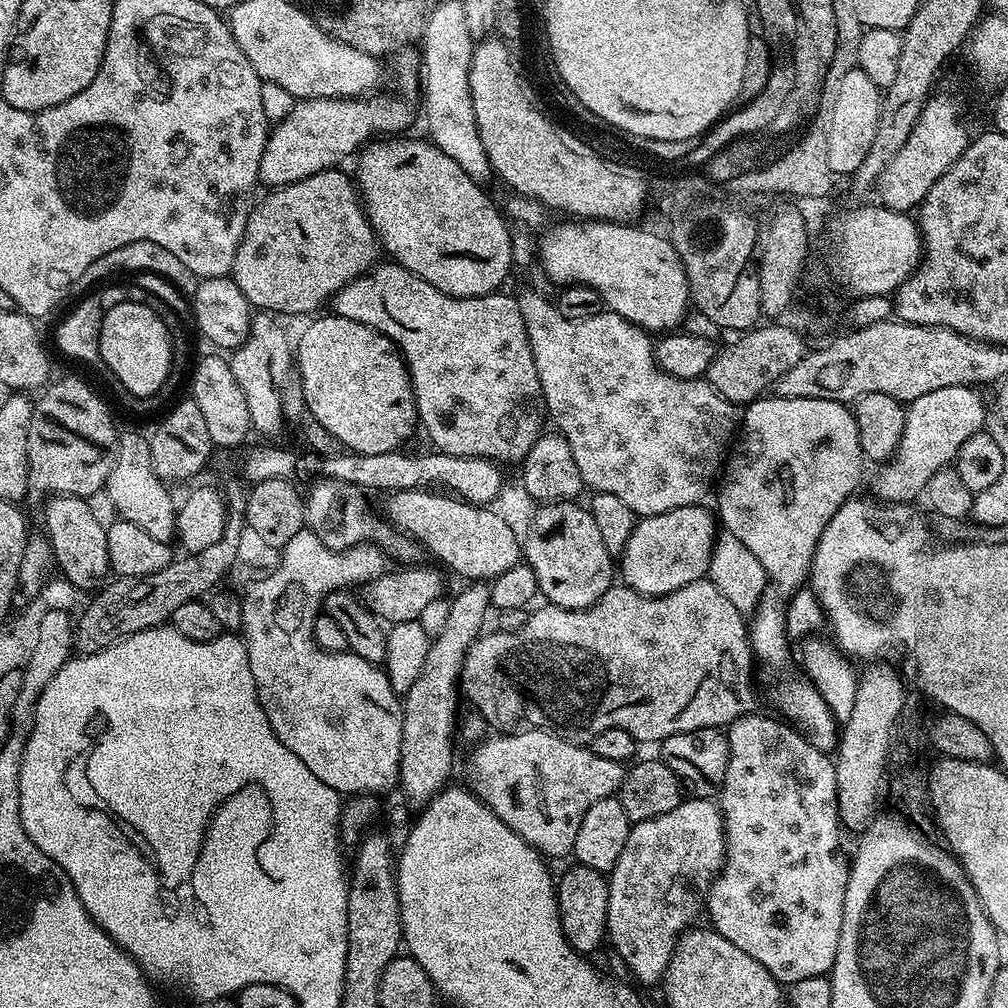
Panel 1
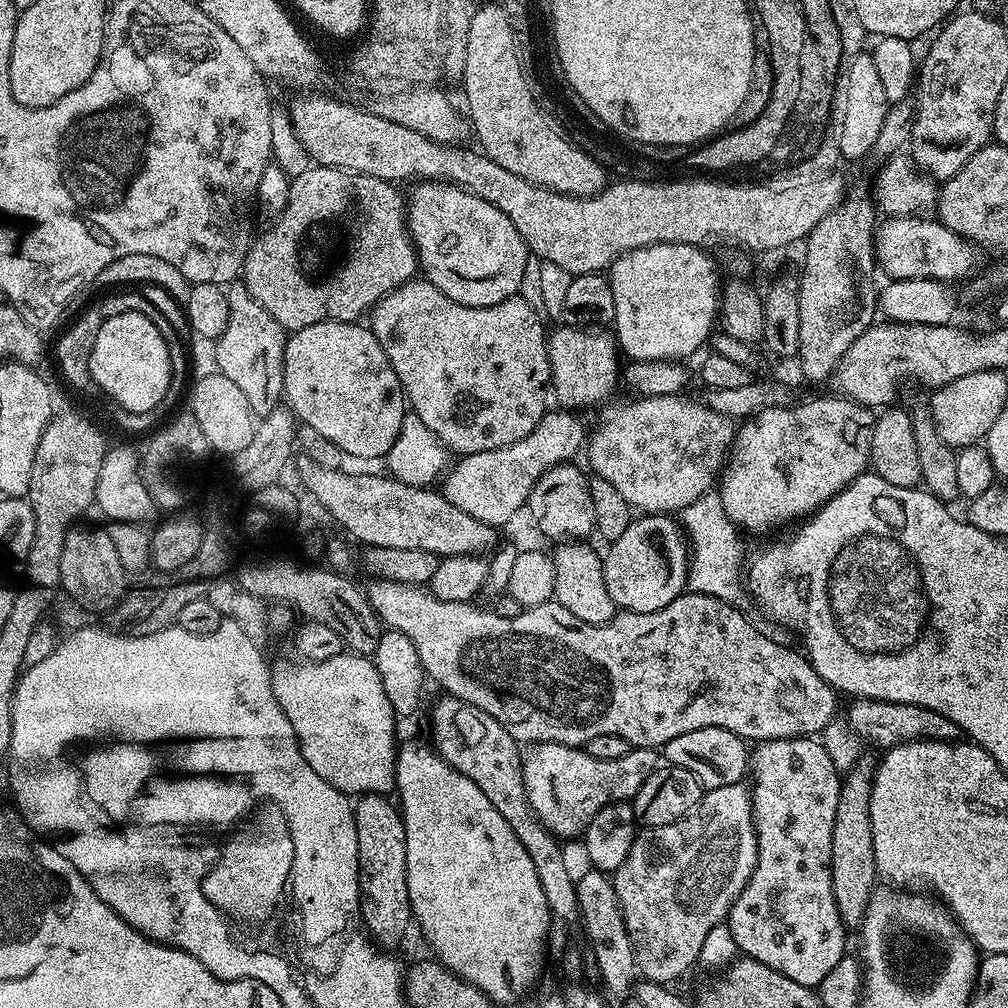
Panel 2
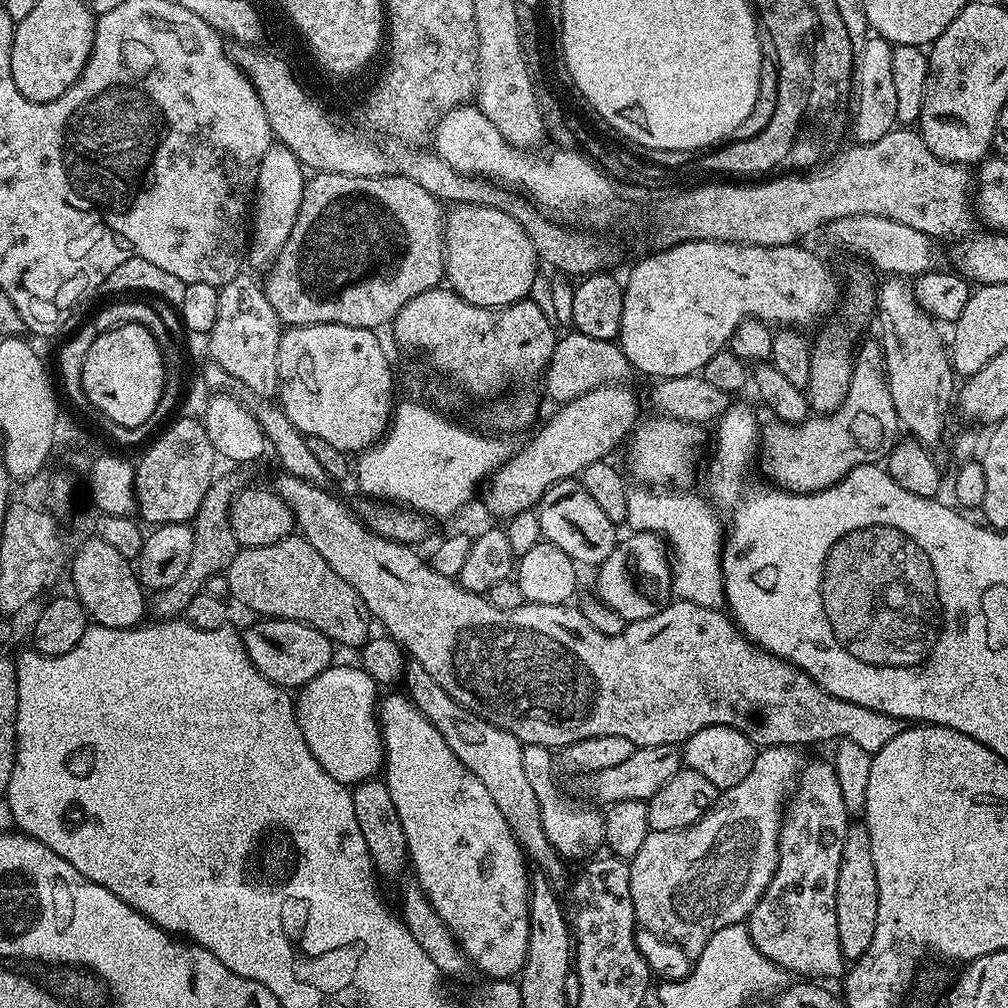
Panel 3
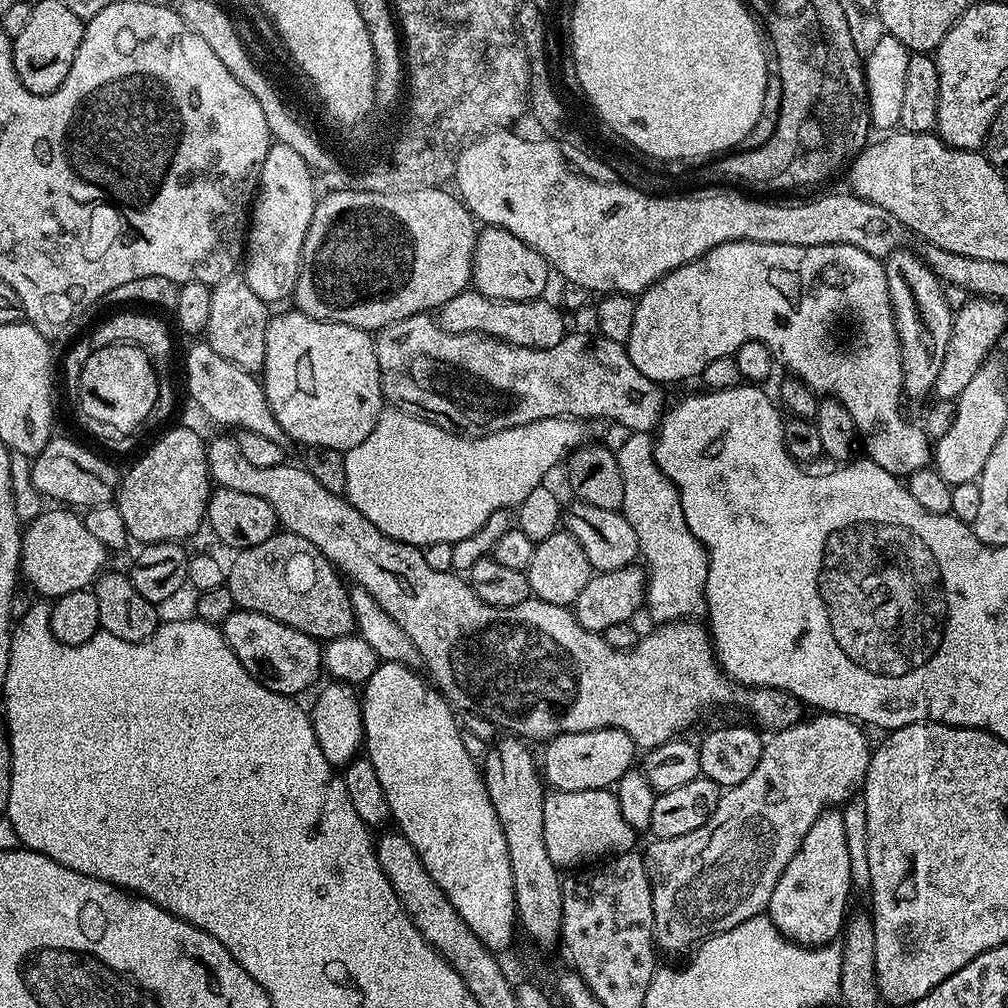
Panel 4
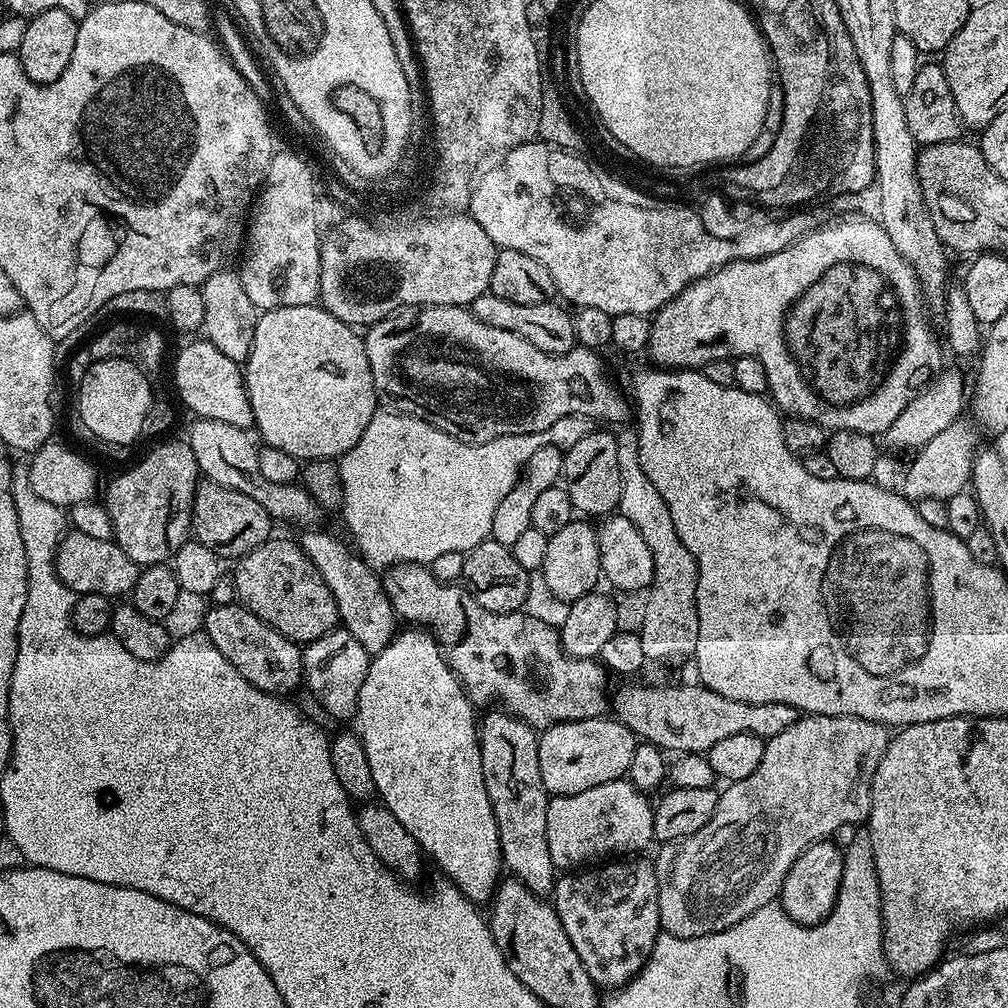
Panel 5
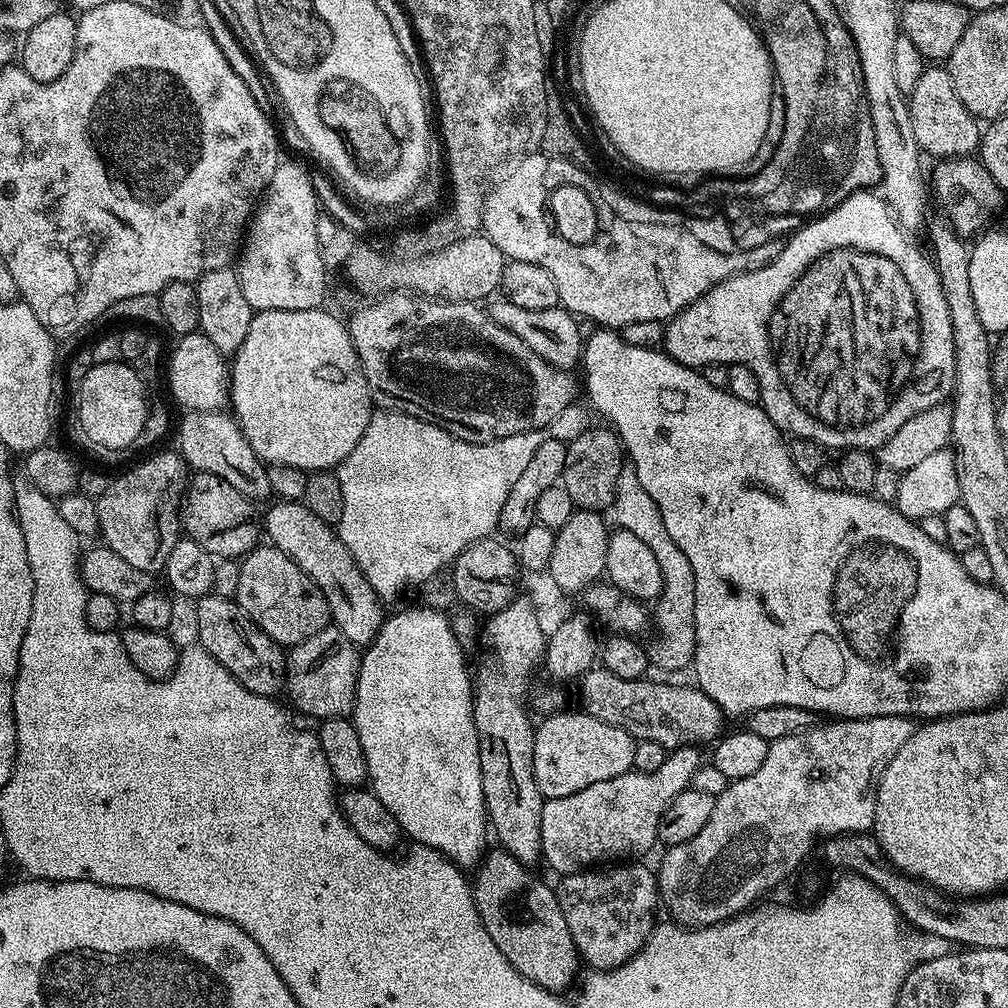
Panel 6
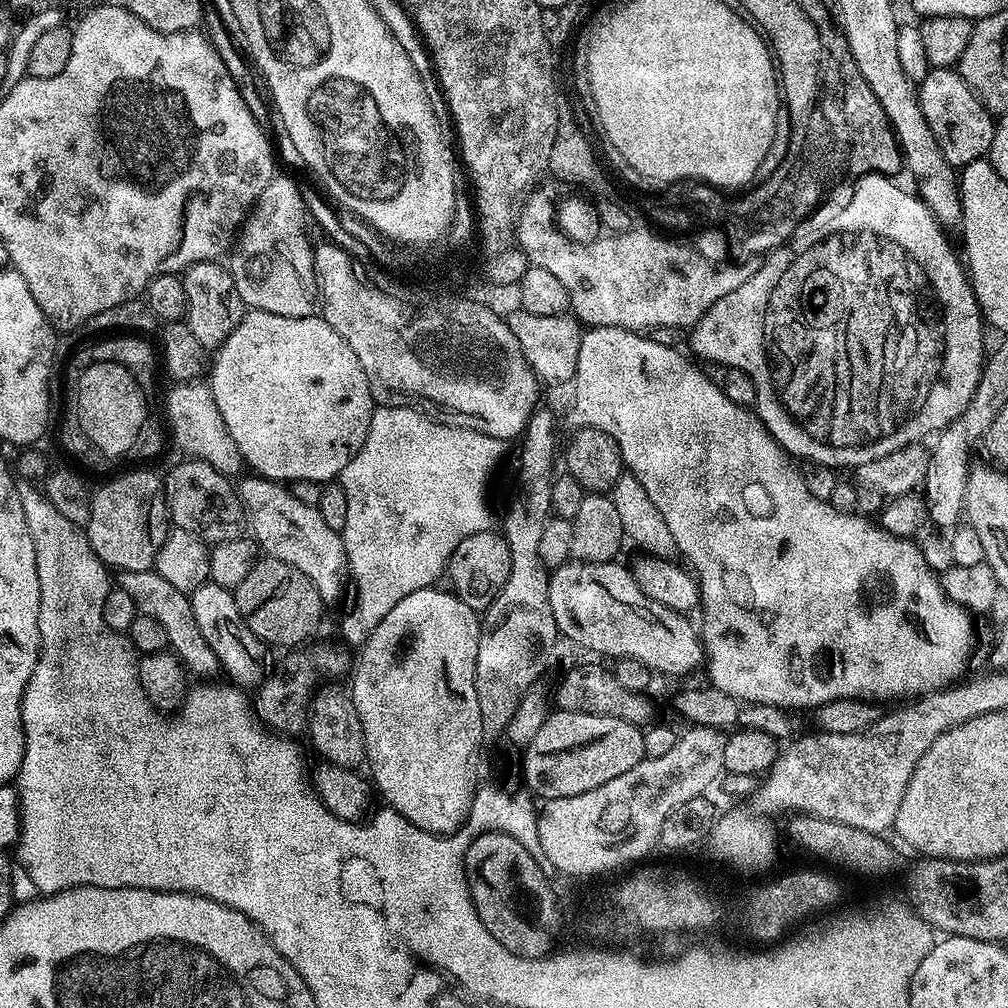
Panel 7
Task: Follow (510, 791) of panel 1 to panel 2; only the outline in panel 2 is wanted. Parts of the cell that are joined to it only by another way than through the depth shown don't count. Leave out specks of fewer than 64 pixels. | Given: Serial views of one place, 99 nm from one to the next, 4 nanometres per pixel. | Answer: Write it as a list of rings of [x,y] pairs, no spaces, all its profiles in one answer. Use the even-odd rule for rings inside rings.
[[[534,744],[523,753],[522,767],[528,801],[544,827],[557,838],[579,837],[602,806],[631,801],[658,767],[658,752],[654,748],[629,747],[622,758],[599,760],[580,746]]]

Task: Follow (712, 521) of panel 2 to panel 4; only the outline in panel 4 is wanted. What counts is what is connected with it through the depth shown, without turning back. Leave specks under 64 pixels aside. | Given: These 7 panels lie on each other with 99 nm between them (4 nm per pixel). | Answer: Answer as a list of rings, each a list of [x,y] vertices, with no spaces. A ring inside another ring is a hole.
[[[628,432],[620,448],[615,449],[616,461],[622,470],[622,486],[624,487],[624,507],[622,509],[626,522],[634,526],[634,534],[638,534],[640,556],[646,565],[646,612],[652,622],[669,624],[672,620],[690,620],[705,615],[704,583],[708,573],[708,558],[704,545],[694,534],[690,534],[690,526],[686,526],[686,518],[682,514],[682,502],[678,498],[678,490],[672,481],[662,474],[656,465],[656,459],[648,454],[652,451],[653,437],[646,432]]]

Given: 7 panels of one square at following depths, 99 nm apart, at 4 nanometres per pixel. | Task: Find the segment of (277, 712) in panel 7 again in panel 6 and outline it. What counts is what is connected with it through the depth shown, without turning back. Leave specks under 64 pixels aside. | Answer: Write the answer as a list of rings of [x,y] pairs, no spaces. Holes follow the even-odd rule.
[[[335,626],[323,628],[314,638],[306,638],[306,642],[291,645],[286,656],[287,703],[304,716],[317,716],[320,722],[351,717],[356,706],[360,657],[358,646]]]

